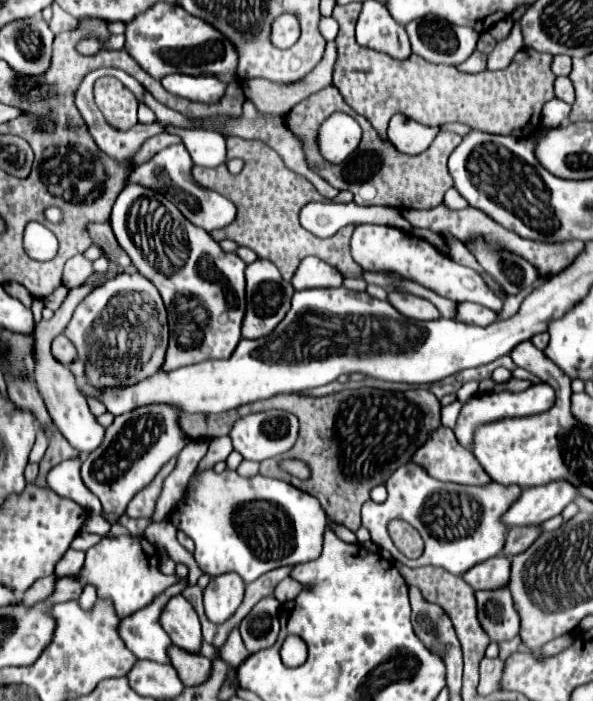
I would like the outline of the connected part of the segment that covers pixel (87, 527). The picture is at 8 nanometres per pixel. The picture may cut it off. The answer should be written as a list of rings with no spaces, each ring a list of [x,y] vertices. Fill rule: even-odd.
[[[92,515],[86,523],[84,523],[84,531],[88,533],[96,533],[96,535],[108,535],[110,531],[110,523],[102,517],[102,515]]]

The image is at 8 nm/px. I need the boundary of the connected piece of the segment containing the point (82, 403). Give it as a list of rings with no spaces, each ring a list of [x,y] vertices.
[[[110,271],[106,277],[102,277],[102,279],[100,279],[98,283],[94,283],[94,285],[82,285],[82,287],[70,289],[66,301],[64,301],[62,307],[54,313],[54,317],[52,317],[50,321],[44,321],[44,319],[42,319],[40,323],[36,323],[36,329],[34,329],[34,335],[36,335],[36,367],[34,367],[34,373],[36,373],[38,391],[40,391],[40,395],[42,395],[42,399],[44,399],[44,403],[46,403],[46,409],[48,409],[52,421],[56,423],[58,431],[60,431],[60,433],[70,441],[70,445],[76,447],[82,455],[94,451],[94,449],[102,443],[102,437],[104,437],[104,431],[106,431],[106,429],[104,429],[102,425],[98,425],[98,421],[94,419],[94,415],[90,413],[88,403],[86,403],[84,395],[80,393],[80,389],[78,389],[78,385],[76,385],[74,375],[70,373],[70,369],[66,369],[62,363],[58,363],[58,361],[52,357],[52,353],[50,353],[50,343],[52,343],[52,339],[54,339],[56,335],[60,335],[60,333],[66,329],[66,325],[68,325],[68,321],[70,321],[76,305],[78,305],[94,287],[102,285],[104,281],[112,279],[114,275],[116,275],[116,271]]]

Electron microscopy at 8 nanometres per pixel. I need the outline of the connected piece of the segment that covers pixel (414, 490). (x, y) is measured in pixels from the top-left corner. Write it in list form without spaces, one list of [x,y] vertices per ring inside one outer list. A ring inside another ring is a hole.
[[[416,463],[398,467],[384,485],[388,491],[386,501],[376,503],[368,500],[362,506],[362,526],[370,531],[372,541],[378,547],[388,549],[396,561],[408,567],[436,565],[454,575],[462,575],[472,565],[502,551],[508,529],[504,527],[504,523],[500,523],[500,519],[504,517],[504,511],[508,511],[508,507],[520,497],[520,487],[500,487],[500,483],[494,481],[484,487],[436,481],[426,475],[426,471]],[[390,519],[404,519],[422,535],[426,543],[422,557],[408,559],[394,547],[388,535]]]

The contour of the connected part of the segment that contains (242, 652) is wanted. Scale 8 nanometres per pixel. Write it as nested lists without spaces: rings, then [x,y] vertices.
[[[238,629],[231,631],[228,641],[226,641],[224,647],[220,649],[220,655],[222,655],[222,659],[224,659],[228,665],[232,665],[234,669],[250,655],[248,649],[244,647],[244,643],[242,643],[242,637],[240,633],[238,633]]]

